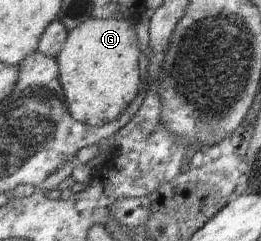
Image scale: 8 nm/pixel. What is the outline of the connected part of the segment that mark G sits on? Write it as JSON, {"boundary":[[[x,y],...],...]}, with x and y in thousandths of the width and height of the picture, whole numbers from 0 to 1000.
{"boundary":[[[356,66],[268,129],[241,207],[215,232],[264,456],[318,515],[375,527],[425,510],[517,415],[540,349],[540,203],[513,108],[479,79]]]}

